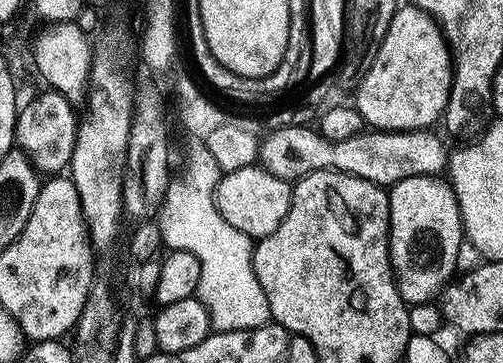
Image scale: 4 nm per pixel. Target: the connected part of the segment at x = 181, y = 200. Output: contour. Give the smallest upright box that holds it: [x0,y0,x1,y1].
[156,144,271,331]

